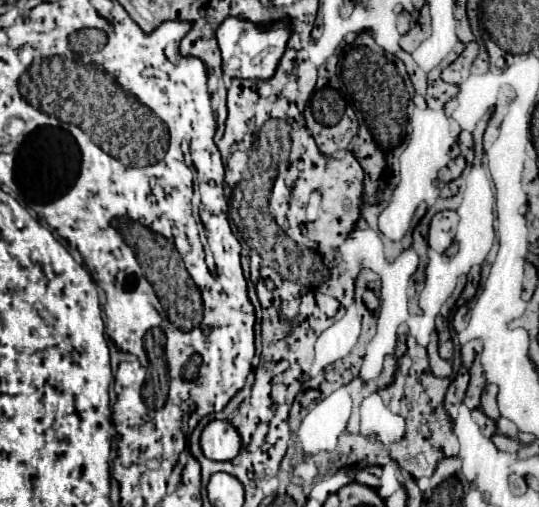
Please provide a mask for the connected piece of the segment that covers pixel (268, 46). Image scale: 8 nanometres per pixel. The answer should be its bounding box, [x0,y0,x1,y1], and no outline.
[217,17,291,81]

